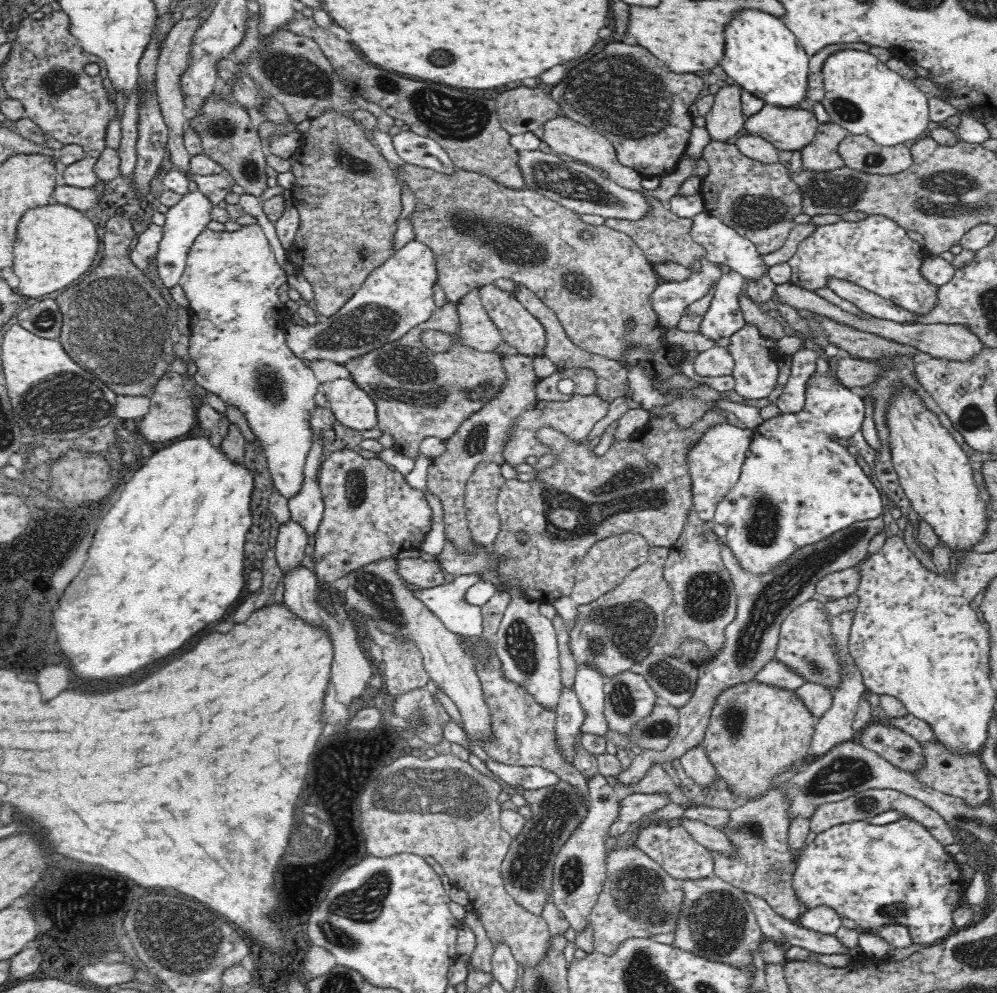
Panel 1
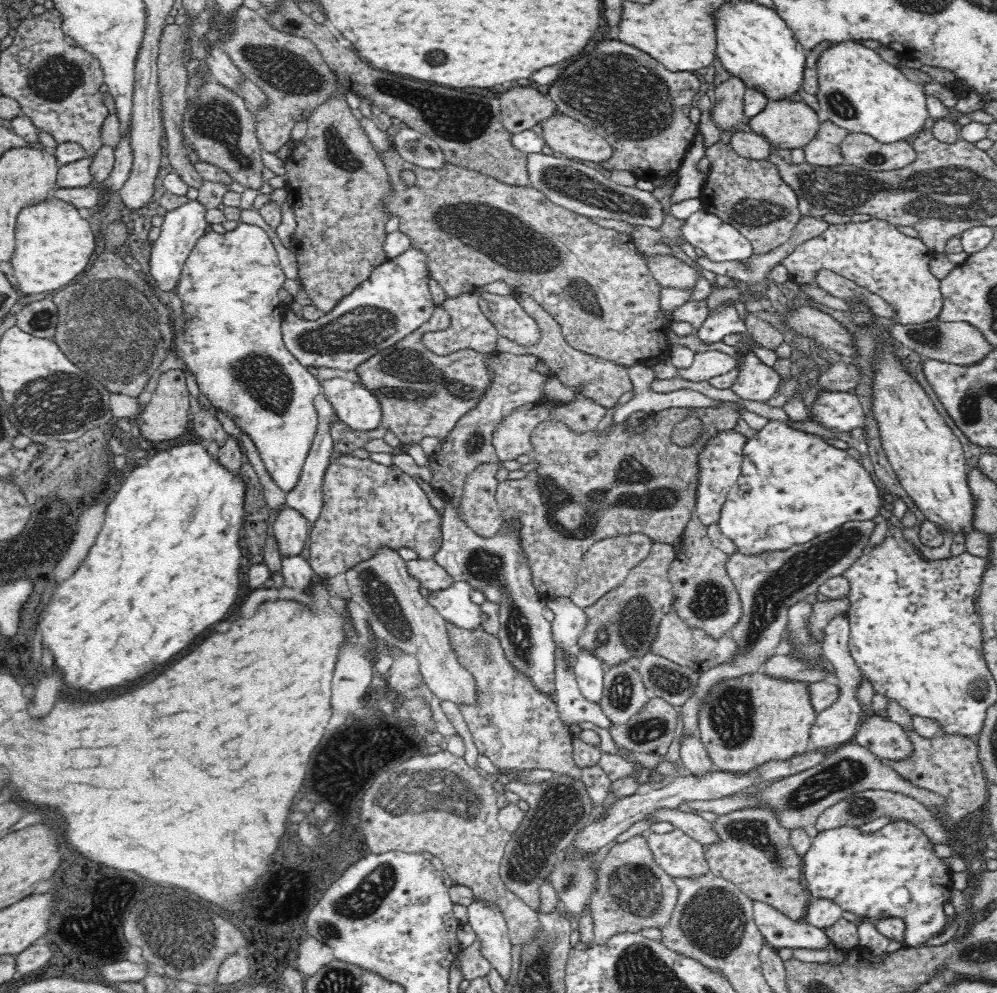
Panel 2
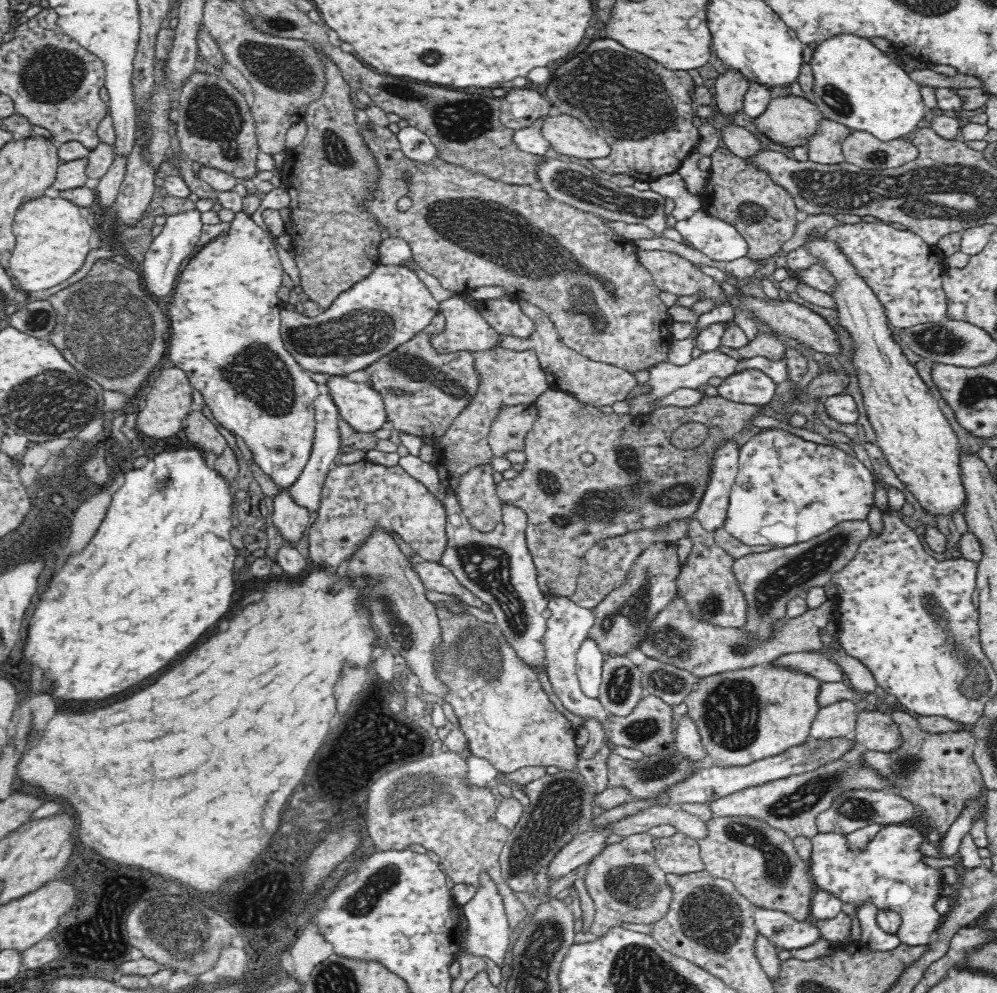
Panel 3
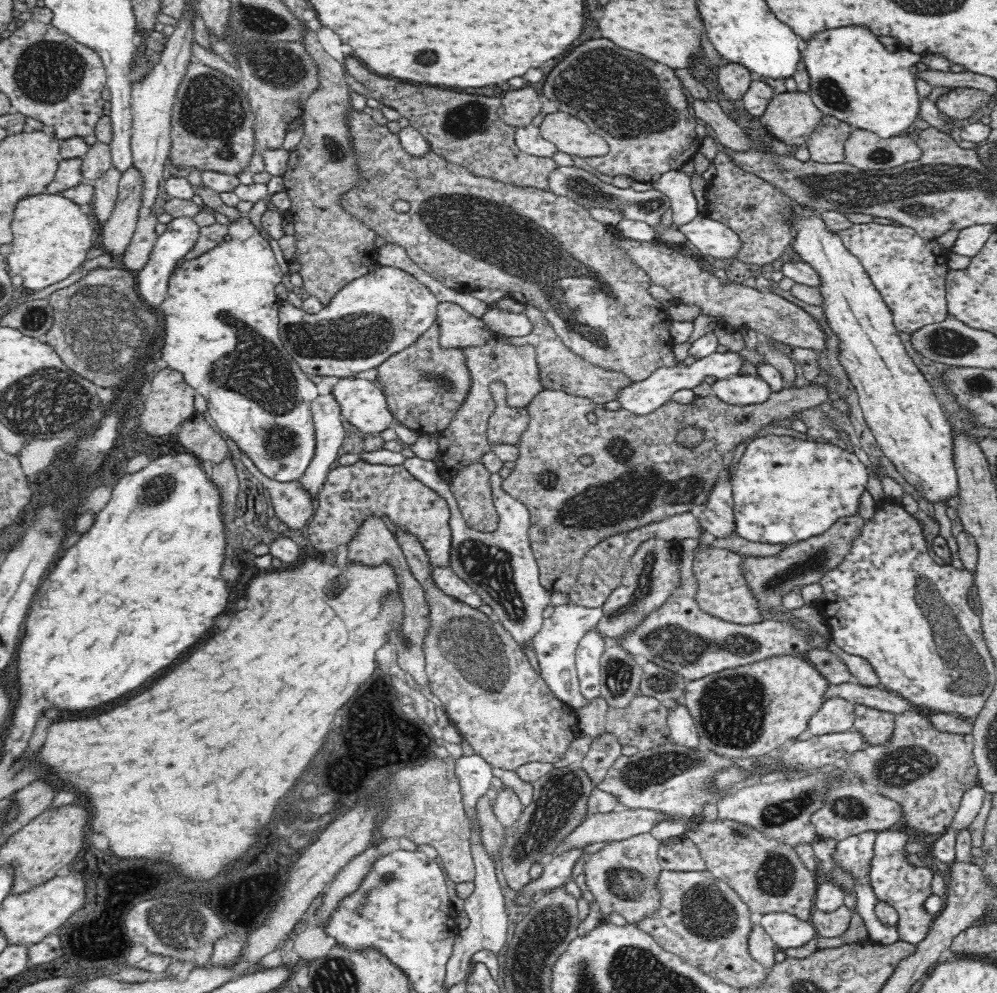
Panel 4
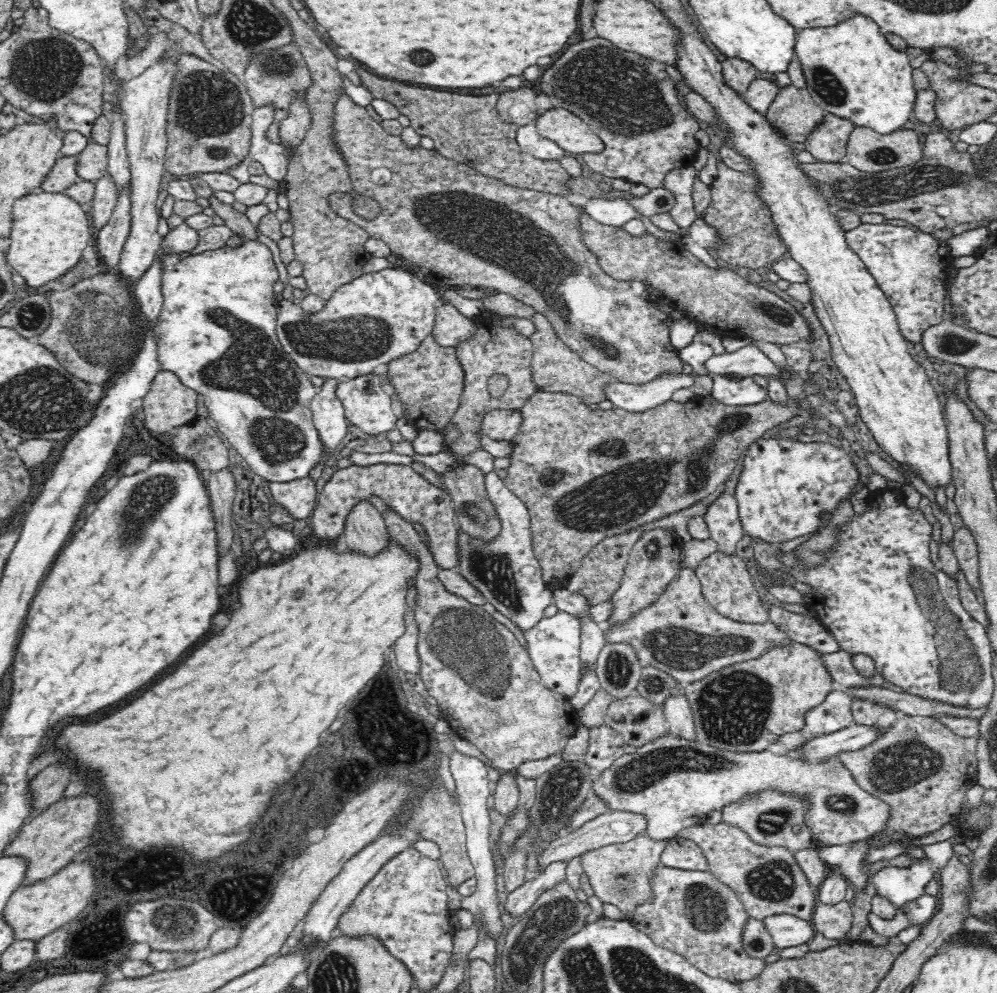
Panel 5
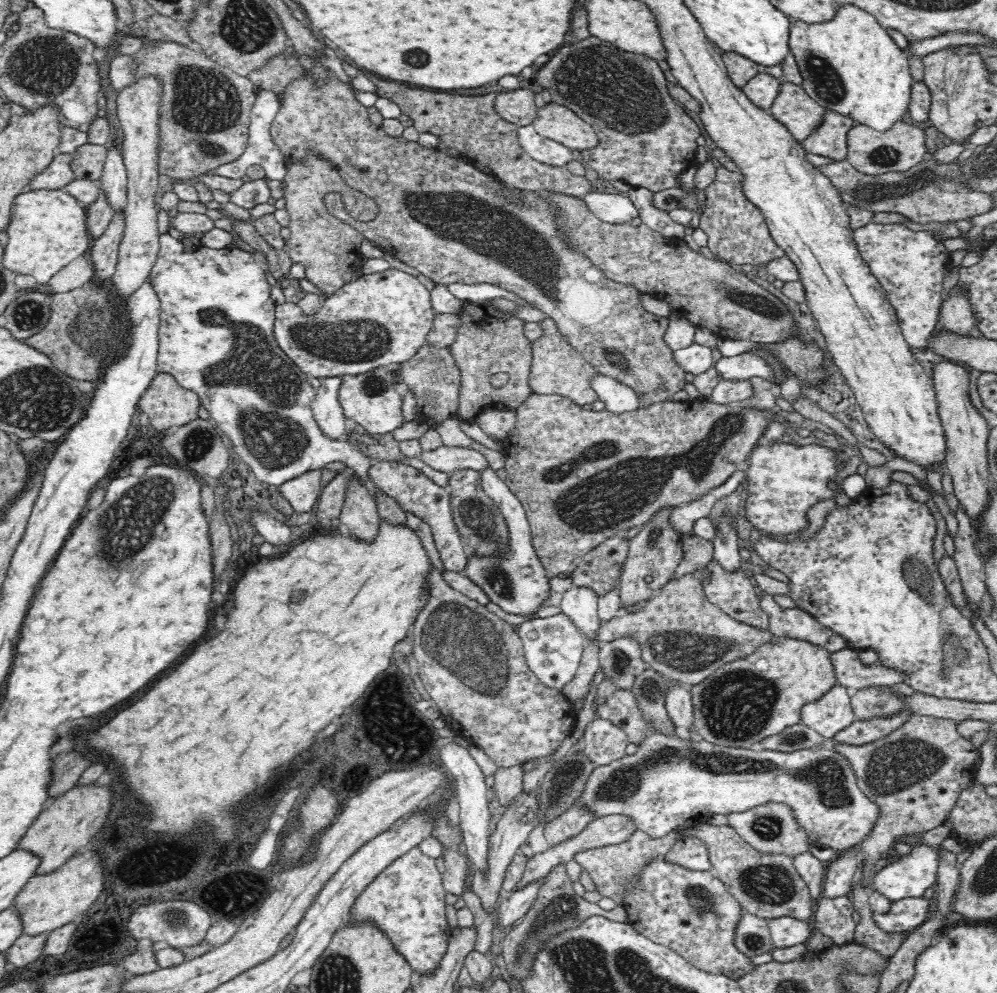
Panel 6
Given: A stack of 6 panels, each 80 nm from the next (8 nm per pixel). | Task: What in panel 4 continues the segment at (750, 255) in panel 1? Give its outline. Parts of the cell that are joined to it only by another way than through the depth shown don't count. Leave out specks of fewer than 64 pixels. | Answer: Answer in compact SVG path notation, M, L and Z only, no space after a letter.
M699 214L688 224L679 227L680 232L705 255L730 258L740 250L740 239L730 227Z

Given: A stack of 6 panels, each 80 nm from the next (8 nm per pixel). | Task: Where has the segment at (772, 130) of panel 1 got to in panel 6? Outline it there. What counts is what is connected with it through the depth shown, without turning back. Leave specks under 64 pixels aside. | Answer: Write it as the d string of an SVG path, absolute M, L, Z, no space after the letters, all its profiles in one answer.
M784 81L768 112L784 124L797 141L803 141L822 124L826 110L800 85Z

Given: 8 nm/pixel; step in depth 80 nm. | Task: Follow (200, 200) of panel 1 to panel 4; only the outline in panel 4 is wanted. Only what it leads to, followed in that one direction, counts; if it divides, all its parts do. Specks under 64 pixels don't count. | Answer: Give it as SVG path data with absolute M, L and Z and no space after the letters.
M173 217L167 224L166 231L158 237L146 266L136 274L136 292L144 299L148 310L157 312L159 306L166 300L168 278L172 271L179 266L184 255L196 244L200 227L190 217Z

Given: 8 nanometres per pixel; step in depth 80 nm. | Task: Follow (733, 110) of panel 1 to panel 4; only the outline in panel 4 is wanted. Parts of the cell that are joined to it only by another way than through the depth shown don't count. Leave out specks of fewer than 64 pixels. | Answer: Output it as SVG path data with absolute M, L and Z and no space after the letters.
M728 62L720 66L716 73L717 86L721 89L722 95L732 102L743 100L753 81L753 73L744 64L736 62Z

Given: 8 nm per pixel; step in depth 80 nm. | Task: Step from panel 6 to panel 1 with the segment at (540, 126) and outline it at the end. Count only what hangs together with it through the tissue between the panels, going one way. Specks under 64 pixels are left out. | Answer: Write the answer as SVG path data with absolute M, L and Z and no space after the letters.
M562 114L557 118L547 120L542 128L543 135L541 136L541 140L546 142L555 154L567 154L580 163L592 164L594 168L606 170L608 178L619 186L632 190L643 190L641 185L642 178L638 174L638 171L620 165L618 159L616 159L614 145L606 137L596 132L595 129L584 126L575 120L568 119L562 116Z

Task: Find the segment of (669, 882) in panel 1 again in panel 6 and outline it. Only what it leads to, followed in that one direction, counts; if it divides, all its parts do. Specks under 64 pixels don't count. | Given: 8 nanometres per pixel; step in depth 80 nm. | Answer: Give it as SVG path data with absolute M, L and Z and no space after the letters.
M635 831L625 842L610 844L594 848L586 848L574 854L574 859L582 869L588 871L592 878L595 888L601 891L603 896L608 896L621 905L620 892L622 892L623 883L629 879L634 879L635 875L655 856L665 856L665 854L684 837L684 831L673 831L663 838L652 838L648 834Z

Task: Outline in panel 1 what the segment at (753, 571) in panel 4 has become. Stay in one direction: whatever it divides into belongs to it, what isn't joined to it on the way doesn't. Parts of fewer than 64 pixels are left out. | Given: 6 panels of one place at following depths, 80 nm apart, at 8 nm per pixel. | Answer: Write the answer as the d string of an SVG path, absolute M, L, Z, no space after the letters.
M882 515L870 520L854 522L842 530L814 542L814 544L806 544L806 546L796 548L792 552L792 556L788 556L784 562L780 562L778 566L774 566L762 574L754 574L744 570L739 560L734 556L734 552L722 545L721 557L730 573L738 602L736 618L725 630L726 640L723 649L713 661L697 668L699 675L696 688L690 700L678 708L679 729L669 745L663 751L643 750L640 755L634 758L629 768L623 770L616 777L618 782L628 787L638 784L654 762L664 764L665 760L675 760L692 746L701 744L708 720L710 720L711 708L714 706L714 700L720 694L720 690L755 678L758 672L775 658L782 623L792 612L792 609L811 600L816 593L816 585L823 576L856 567L856 564L866 558L865 550L869 546L870 540L880 530L884 530Z

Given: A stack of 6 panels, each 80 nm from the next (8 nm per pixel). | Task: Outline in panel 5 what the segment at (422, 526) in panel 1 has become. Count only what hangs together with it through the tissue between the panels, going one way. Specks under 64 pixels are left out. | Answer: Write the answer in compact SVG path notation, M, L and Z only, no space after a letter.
M374 464L373 466L350 466L338 469L324 484L311 512L312 530L322 542L333 542L344 532L344 520L352 506L360 498L376 494L392 510L408 522L420 522L426 528L432 556L440 569L453 569L460 564L459 528L455 519L455 508L449 492L432 484L426 476L416 472L412 466L400 464Z

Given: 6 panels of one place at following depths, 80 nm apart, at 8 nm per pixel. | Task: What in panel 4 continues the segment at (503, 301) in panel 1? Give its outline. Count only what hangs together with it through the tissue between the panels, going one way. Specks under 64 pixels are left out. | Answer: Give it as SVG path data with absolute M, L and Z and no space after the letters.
M490 307L486 309L481 320L485 322L491 332L504 335L506 338L528 336L533 330L533 325L525 313L515 314Z

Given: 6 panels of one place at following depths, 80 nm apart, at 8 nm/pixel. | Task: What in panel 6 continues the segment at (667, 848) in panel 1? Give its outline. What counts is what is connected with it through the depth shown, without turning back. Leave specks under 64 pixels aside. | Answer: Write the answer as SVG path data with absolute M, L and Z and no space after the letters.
M683 837L665 854L666 861L698 871L712 869L708 847L696 837Z

